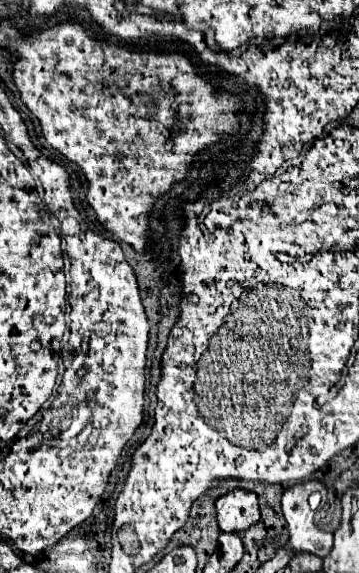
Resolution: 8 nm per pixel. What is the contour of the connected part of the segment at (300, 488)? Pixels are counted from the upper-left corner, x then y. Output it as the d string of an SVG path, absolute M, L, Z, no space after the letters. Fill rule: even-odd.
M305 481L285 489L281 499L281 511L285 515L289 527L289 543L291 551L309 551L317 557L325 557L331 551L333 535L317 529L313 521L313 509L309 507L309 495L313 491L323 493L323 501L327 501L327 489L323 481Z

